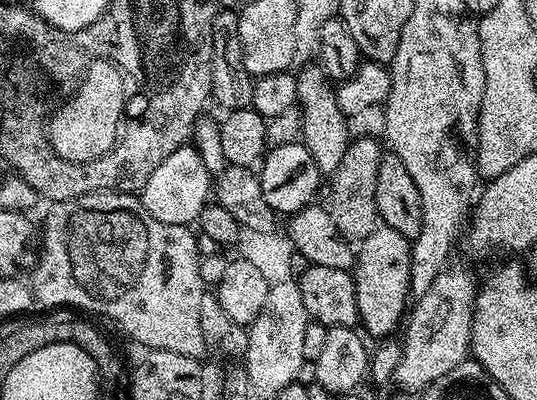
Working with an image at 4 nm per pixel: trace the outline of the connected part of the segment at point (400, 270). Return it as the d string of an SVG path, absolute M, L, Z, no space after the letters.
M383 223L377 225L376 230L366 240L359 242L354 266L358 321L361 326L364 324L365 330L363 329L363 332L369 338L388 339L393 336L392 332L399 325L401 328L402 322L410 309L410 294L412 293L412 284L410 283L411 262L411 240L398 235L398 231L394 231Z

